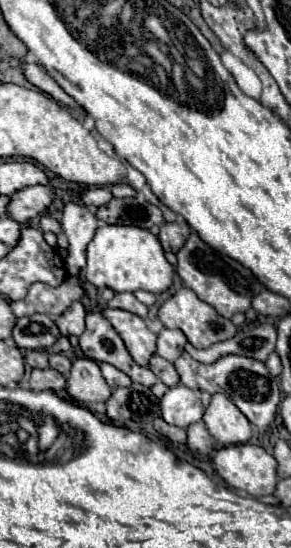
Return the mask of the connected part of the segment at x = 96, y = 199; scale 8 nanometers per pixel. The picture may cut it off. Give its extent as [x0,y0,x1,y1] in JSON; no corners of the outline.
[82,187,112,207]

